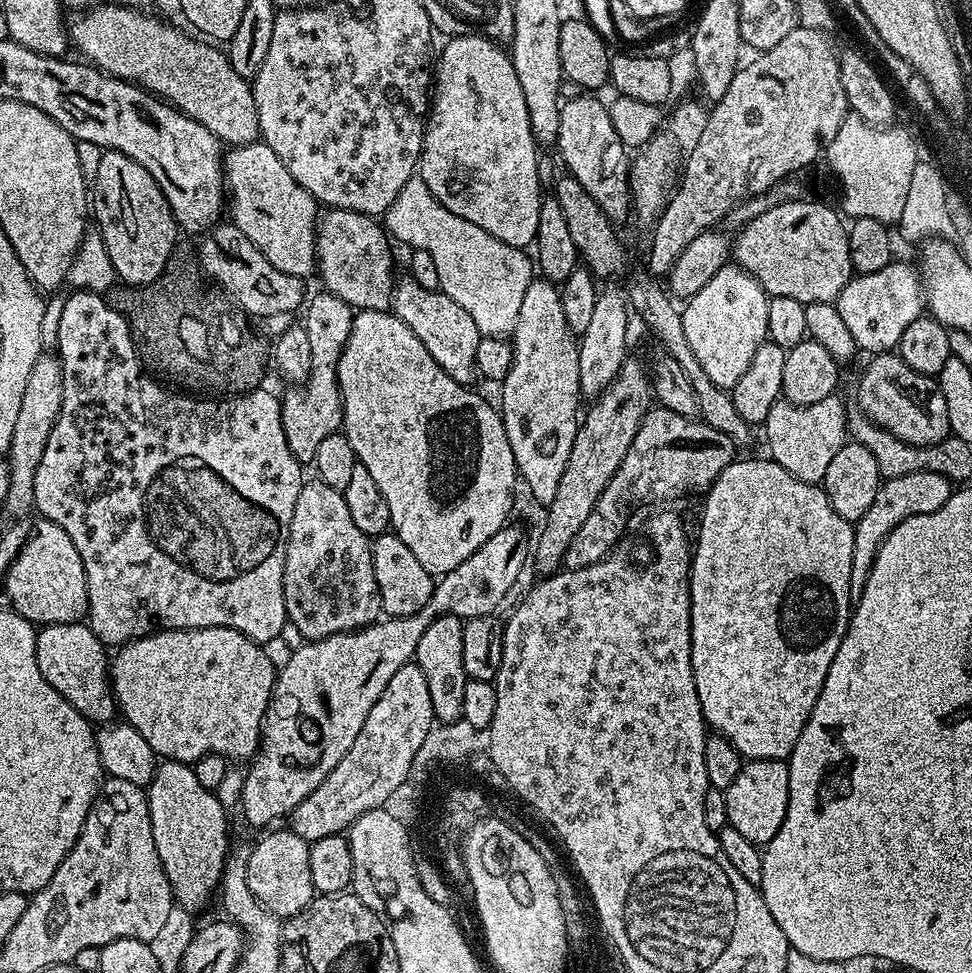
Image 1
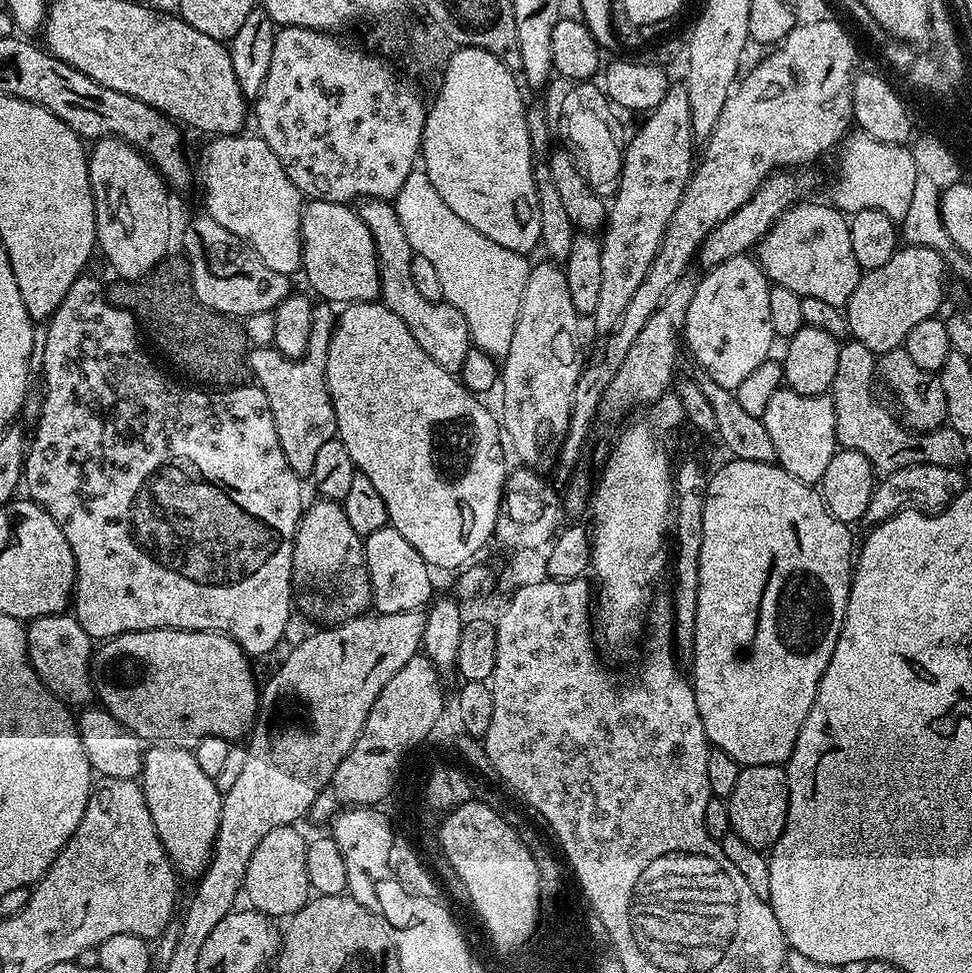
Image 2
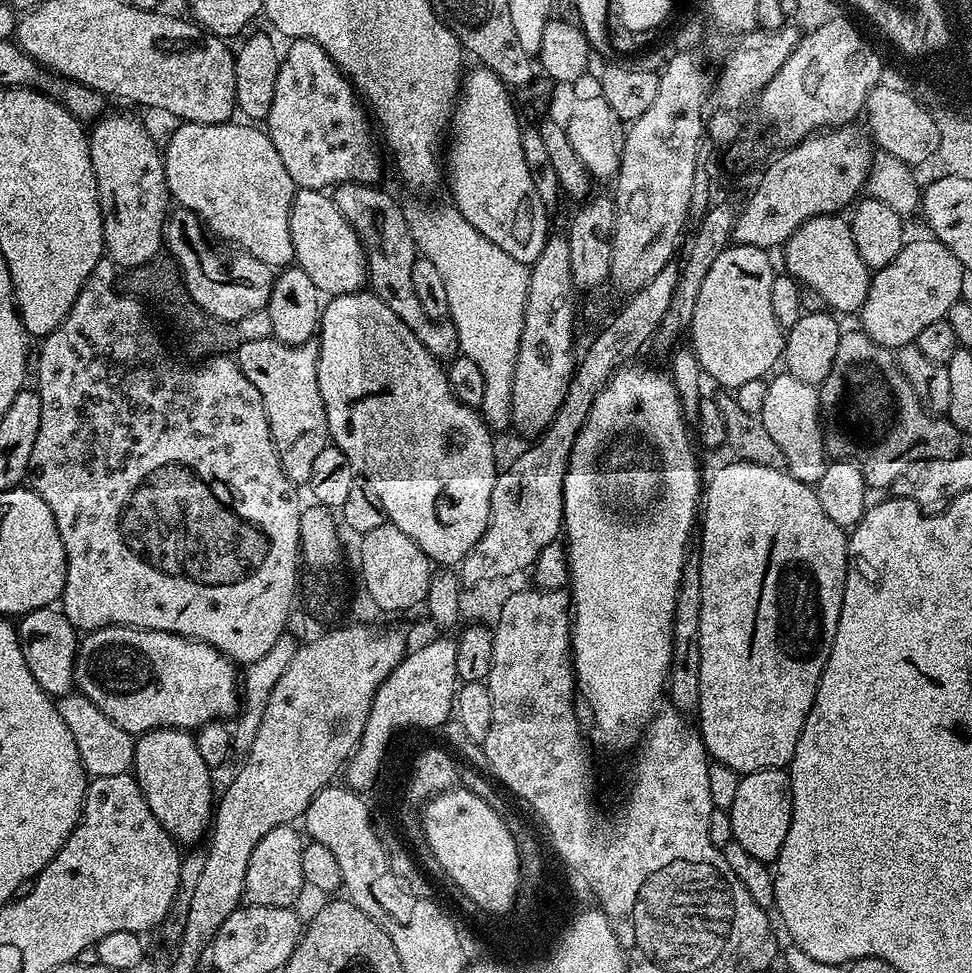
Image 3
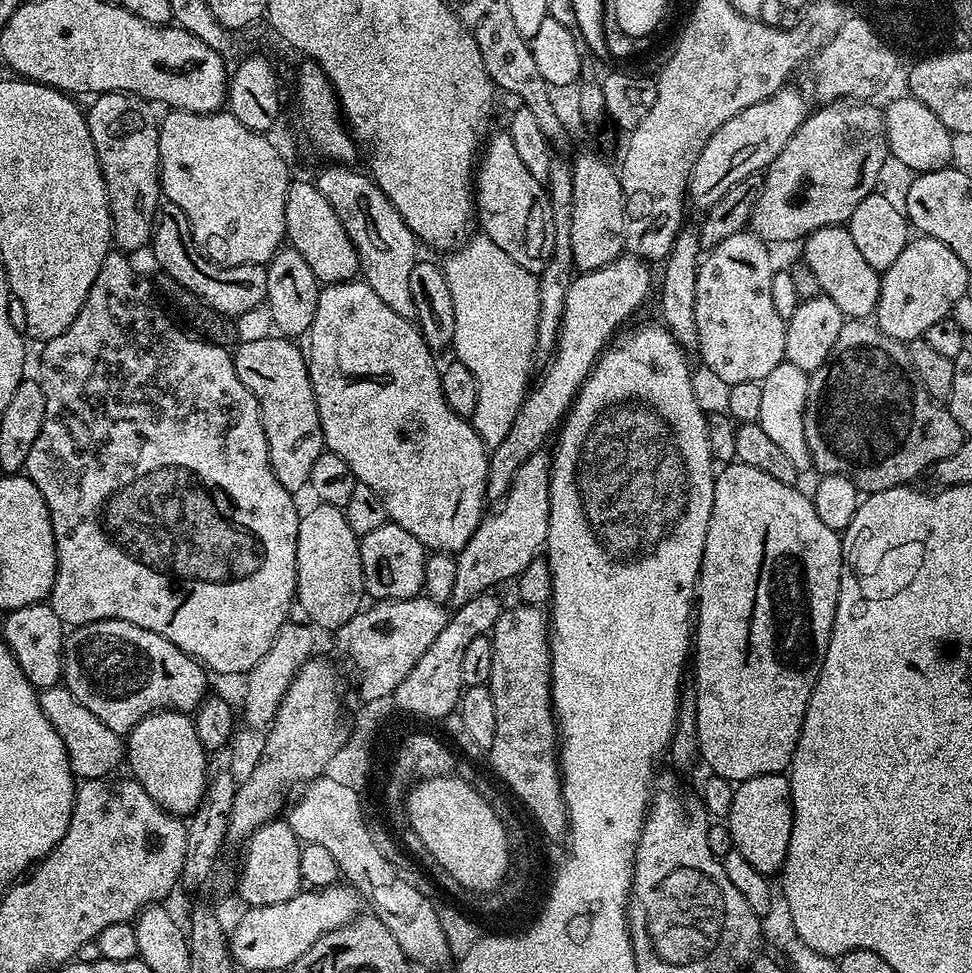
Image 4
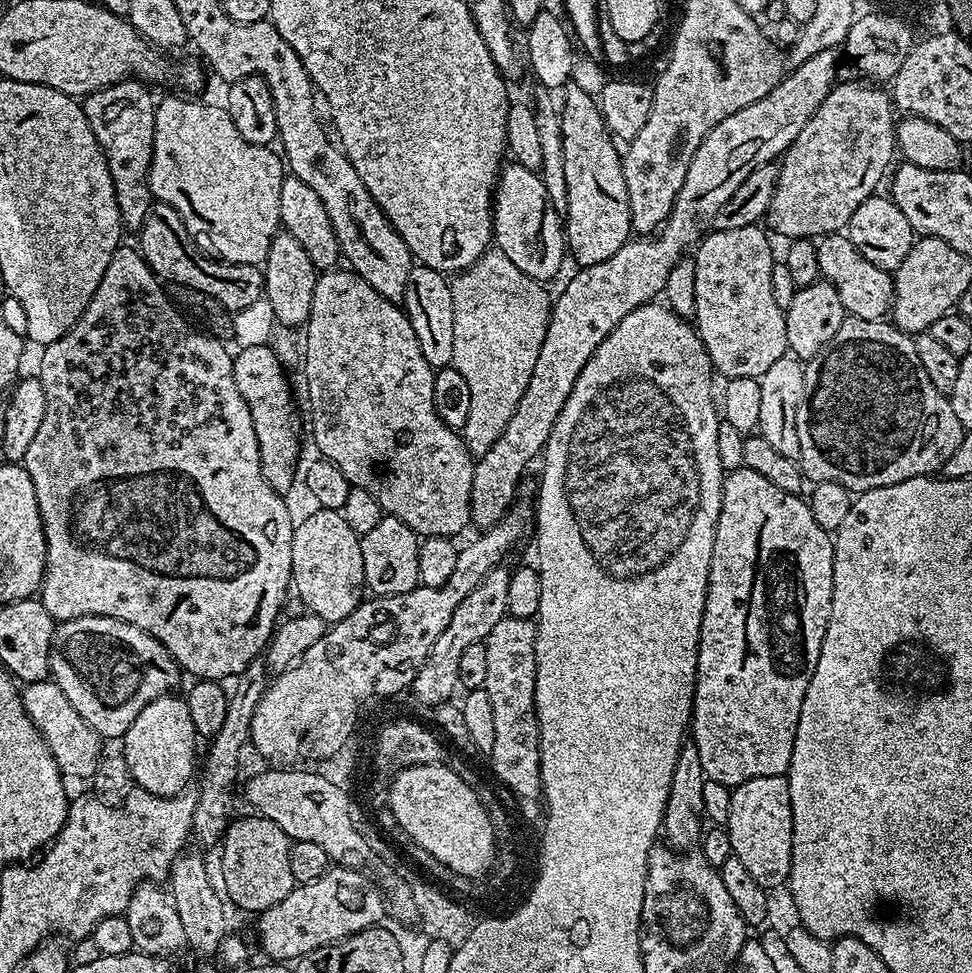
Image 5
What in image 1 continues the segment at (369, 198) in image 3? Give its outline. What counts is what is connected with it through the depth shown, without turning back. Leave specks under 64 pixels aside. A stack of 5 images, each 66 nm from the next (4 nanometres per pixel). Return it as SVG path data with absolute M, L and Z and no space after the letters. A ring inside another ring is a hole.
M404 274L395 281L390 311L393 316L406 322L410 330L414 330L418 342L430 350L434 362L438 362L438 366L442 366L442 370L446 370L454 382L465 386L473 383L472 372L474 376L477 371L476 355L481 334L478 326L474 326L474 318L470 318L470 314L466 314L466 310L462 310L454 298L439 290L426 290L418 286L410 274Z

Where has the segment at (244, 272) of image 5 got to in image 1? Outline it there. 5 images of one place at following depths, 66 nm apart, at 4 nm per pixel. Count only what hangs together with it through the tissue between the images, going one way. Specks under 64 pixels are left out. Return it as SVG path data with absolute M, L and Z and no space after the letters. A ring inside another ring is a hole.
M220 222L207 229L203 233L204 241L198 244L198 255L200 257L200 267L209 281L217 280L223 291L243 311L252 318L265 318L272 314L282 314L283 312L295 313L296 307L303 305L306 300L304 296L305 281L298 276L282 274L242 234L242 230L231 222Z

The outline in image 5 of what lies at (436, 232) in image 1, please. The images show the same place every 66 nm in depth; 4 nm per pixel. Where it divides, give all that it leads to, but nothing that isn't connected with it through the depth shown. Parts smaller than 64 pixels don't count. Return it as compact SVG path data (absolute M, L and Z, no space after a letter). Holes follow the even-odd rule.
M498 250L483 252L470 267L465 268L451 281L454 298L454 358L451 367L466 378L470 386L470 414L466 426L462 429L464 442L473 457L479 458L498 442L510 414L518 410L518 402L526 385L530 383L530 374L534 374L534 362L542 350L542 338L546 338L546 326L550 311L550 295L541 281L530 278Z

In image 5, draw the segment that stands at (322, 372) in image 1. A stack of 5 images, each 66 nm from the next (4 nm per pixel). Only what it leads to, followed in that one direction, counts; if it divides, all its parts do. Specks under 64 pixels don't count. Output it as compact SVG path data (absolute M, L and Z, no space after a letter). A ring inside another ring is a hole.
M268 344L262 346L246 346L239 349L232 357L234 382L238 386L238 394L246 398L246 406L250 406L250 418L254 421L254 434L258 438L258 458L262 462L262 478L270 482L276 492L288 494L298 484L300 460L300 420L295 416L296 408L292 405L292 388L288 385L285 365L275 356Z

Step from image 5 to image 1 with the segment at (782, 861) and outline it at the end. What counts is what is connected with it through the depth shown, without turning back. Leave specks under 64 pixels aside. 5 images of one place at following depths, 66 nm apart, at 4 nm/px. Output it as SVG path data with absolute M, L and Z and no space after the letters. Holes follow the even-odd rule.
M750 760L741 763L738 778L734 778L734 782L723 789L723 794L728 823L734 826L734 830L739 830L757 846L769 844L786 818L790 798L787 763L784 760Z

